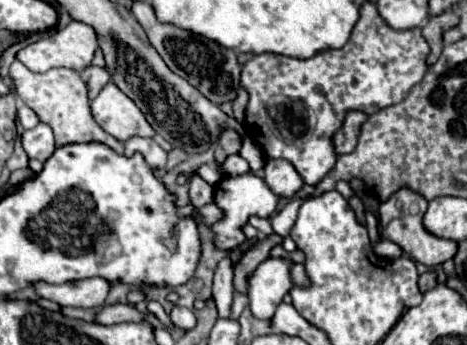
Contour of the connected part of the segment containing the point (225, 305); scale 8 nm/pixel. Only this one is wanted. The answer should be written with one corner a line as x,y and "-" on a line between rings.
225,258
219,262
213,278
213,300
217,306
219,318
231,316
231,304
233,304
233,268
231,260

